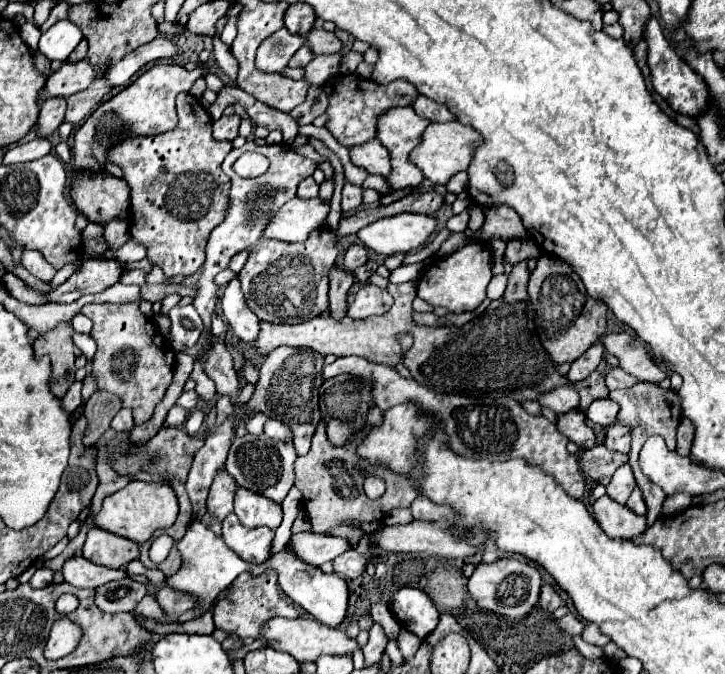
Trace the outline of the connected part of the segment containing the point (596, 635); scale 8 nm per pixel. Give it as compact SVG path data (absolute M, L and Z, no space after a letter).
M586 624L586 628L584 628L584 632L582 632L582 638L586 640L586 642L590 642L590 644L596 644L596 646L606 646L608 642L610 642L610 638L608 636L604 636L602 632L600 632L600 628L596 626L596 624Z

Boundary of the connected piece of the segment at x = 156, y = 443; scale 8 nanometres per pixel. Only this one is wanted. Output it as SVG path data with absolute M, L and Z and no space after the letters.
M162 426L158 430L158 434L148 440L142 448L130 448L126 444L128 440L128 432L120 434L118 438L114 440L108 440L108 450L110 450L110 466L114 468L114 472L118 474L126 474L126 476L132 476L134 480L146 480L146 482L160 482L160 480L168 480L170 486L174 488L176 496L178 496L178 504L180 504L180 514L178 514L178 520L174 526L162 530L162 532L156 532L156 536L160 534L168 534L172 536L174 540L180 540L188 528L188 524L192 522L192 508L190 508L190 500L186 496L186 474L192 466L192 460L194 460L194 452L202 446L202 440L196 440L192 436L188 436L182 428L172 428L172 426Z

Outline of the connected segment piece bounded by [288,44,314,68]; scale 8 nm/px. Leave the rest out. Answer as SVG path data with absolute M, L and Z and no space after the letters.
M302 46L294 56L292 56L292 60L290 60L290 68L304 68L310 60L314 58L314 54L312 54L312 50L310 50L310 46Z

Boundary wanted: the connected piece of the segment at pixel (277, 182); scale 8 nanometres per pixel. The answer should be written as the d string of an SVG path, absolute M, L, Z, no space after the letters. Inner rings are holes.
M246 142L242 148L234 148L226 160L222 162L222 170L224 174L230 178L230 204L226 208L226 216L222 220L222 224L218 224L210 238L208 238L208 246L206 246L206 262L200 270L200 278L198 278L198 294L194 298L194 308L198 310L202 322L204 322L204 332L206 332L206 344L204 348L194 356L194 370L190 374L190 378L196 382L196 394L200 400L204 400L206 404L210 404L210 408L214 410L216 408L216 386L214 382L208 378L208 374L204 372L204 360L202 356L210 350L210 344L212 344L212 330L210 330L210 316L216 308L216 302L218 302L218 286L214 282L214 276L228 268L228 262L234 254L246 250L246 248L252 248L256 246L256 242L262 238L262 232L264 228L268 226L268 222L278 214L278 210L290 200L296 196L296 188L298 184L306 178L306 176L312 176L312 172L316 170L316 162L314 160L308 160L296 152L292 152L290 146L286 144L272 144L272 146L256 146L254 142ZM246 150L258 150L260 154L264 154L268 160L270 160L270 168L266 174L258 176L258 178L240 178L234 170L232 170L232 162L244 154Z

